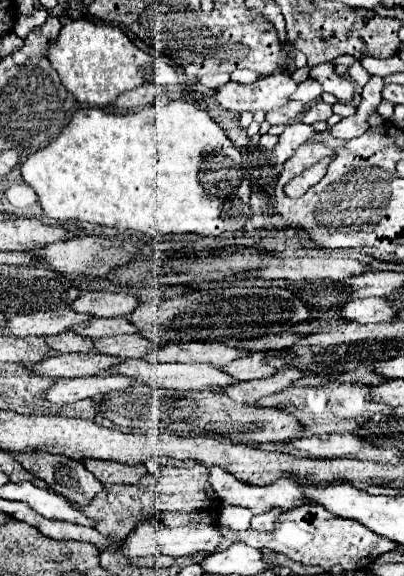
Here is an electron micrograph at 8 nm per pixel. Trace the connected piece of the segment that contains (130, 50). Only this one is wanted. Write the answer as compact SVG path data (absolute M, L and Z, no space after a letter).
M73 20L61 28L47 58L57 70L67 92L73 94L77 102L97 108L107 108L115 104L119 94L153 82L151 54L139 50L117 26L99 26L87 20Z

